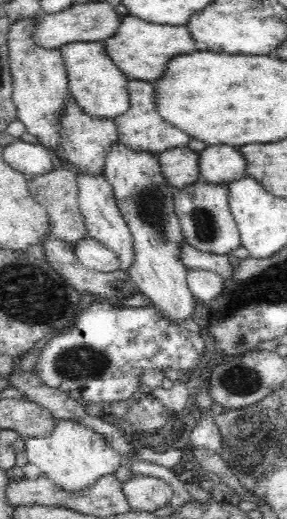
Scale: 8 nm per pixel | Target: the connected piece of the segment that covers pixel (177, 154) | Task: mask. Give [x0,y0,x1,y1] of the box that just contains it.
[158,146,199,189]

